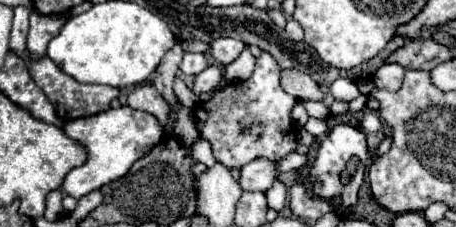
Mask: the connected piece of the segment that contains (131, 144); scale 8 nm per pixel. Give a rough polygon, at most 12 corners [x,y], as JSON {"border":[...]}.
{"border":[[129,106],[65,122],[87,148],[63,180],[77,200],[127,174],[163,130]]}

